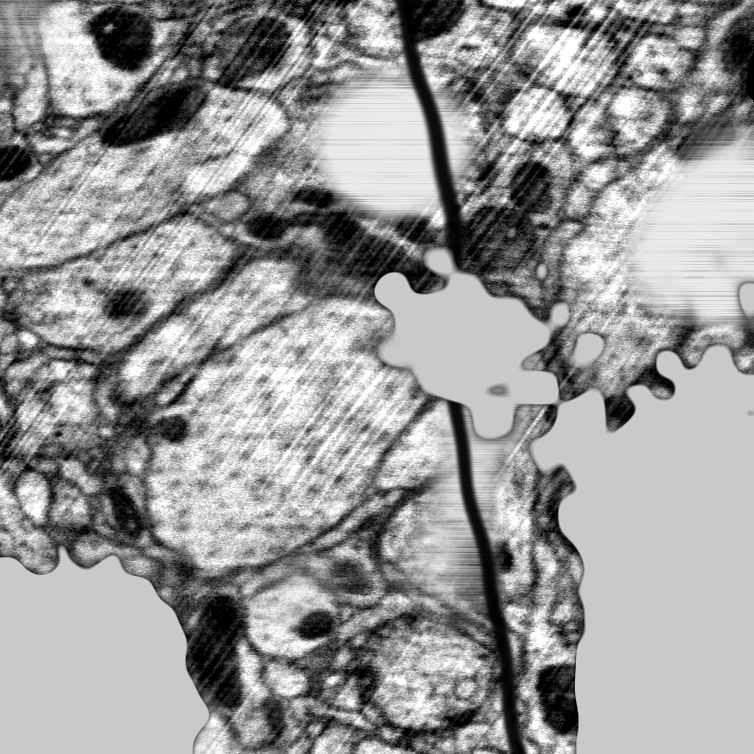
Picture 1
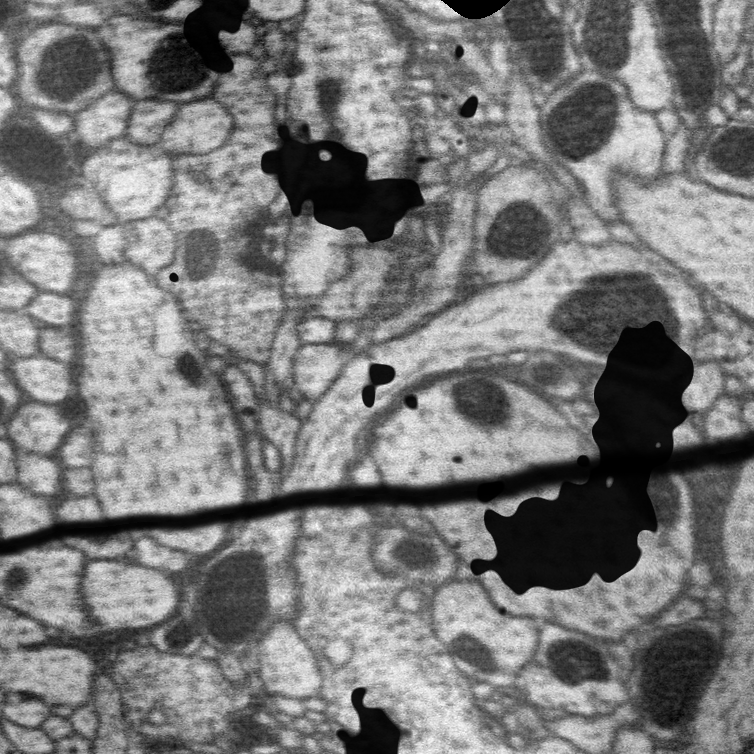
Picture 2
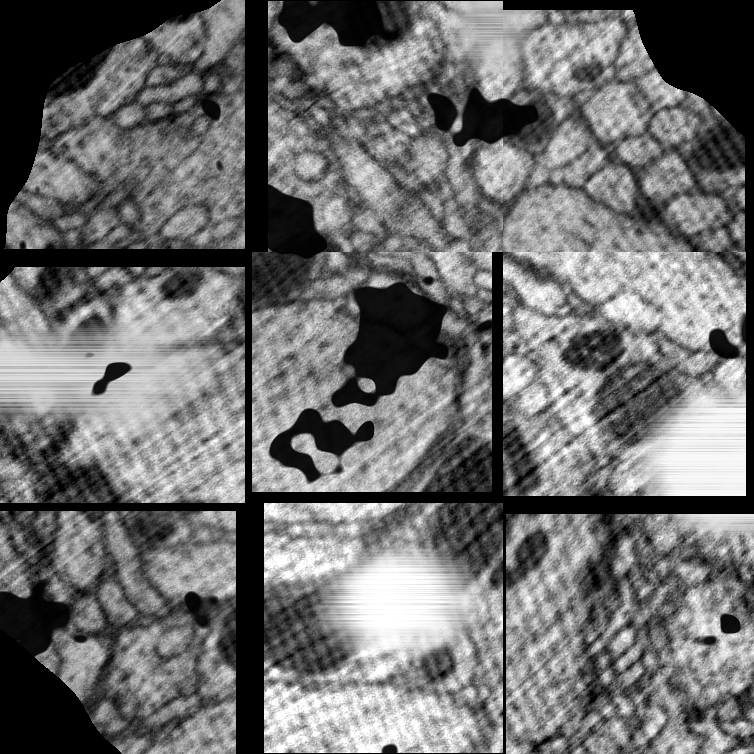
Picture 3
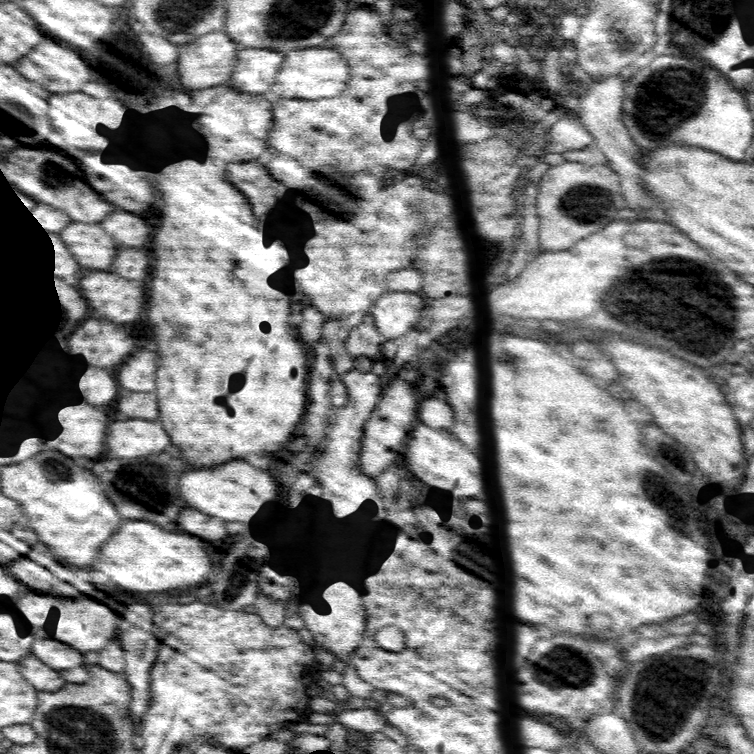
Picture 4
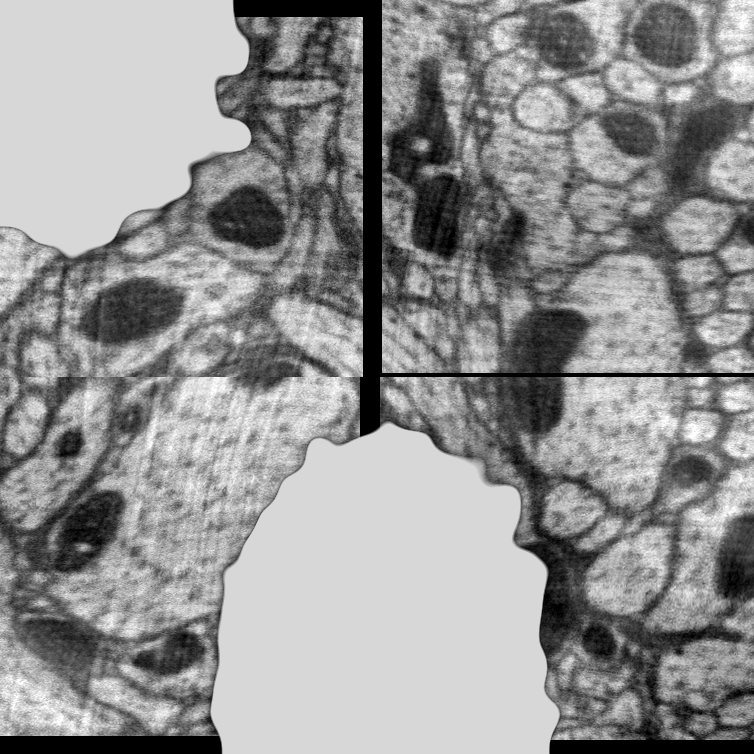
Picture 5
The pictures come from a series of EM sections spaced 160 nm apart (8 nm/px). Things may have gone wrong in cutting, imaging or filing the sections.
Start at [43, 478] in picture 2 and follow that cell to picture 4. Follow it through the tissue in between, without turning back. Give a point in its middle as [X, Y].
[95, 386]

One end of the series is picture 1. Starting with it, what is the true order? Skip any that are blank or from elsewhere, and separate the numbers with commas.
1, 3, 4, 2, 5

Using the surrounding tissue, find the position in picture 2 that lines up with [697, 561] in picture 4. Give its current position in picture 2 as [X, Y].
[669, 523]

